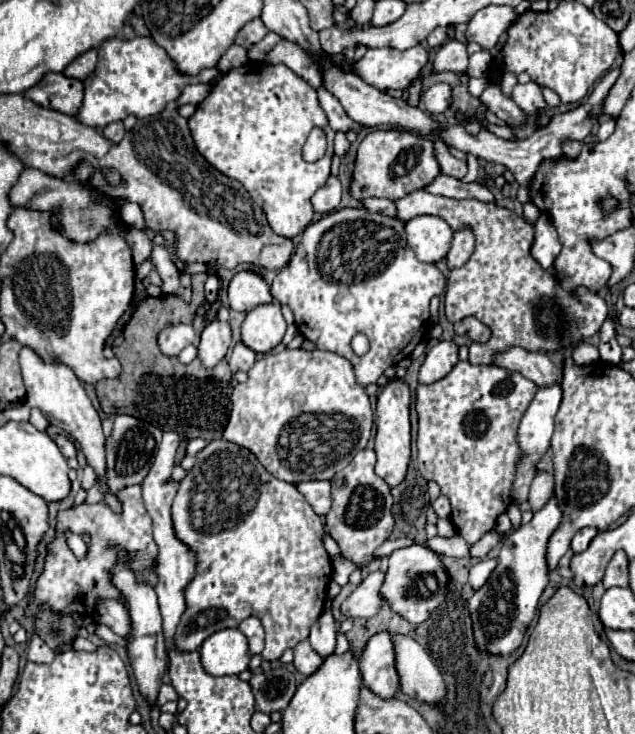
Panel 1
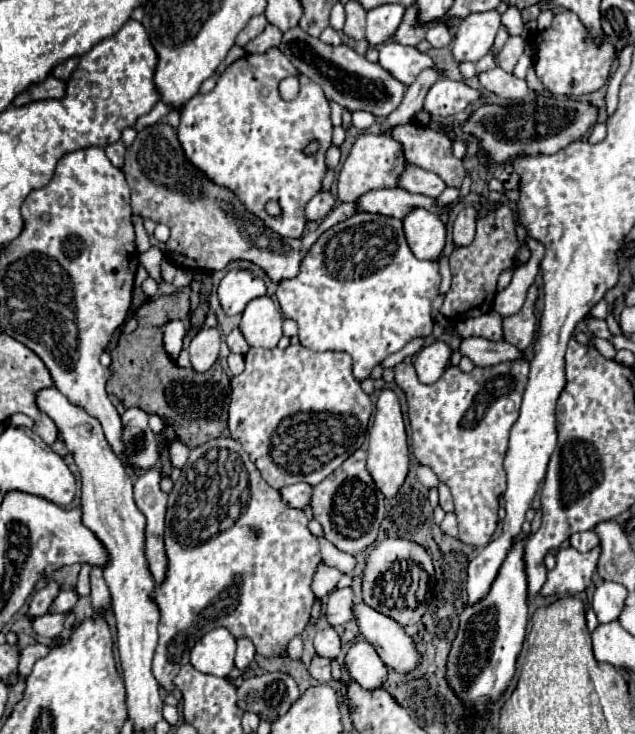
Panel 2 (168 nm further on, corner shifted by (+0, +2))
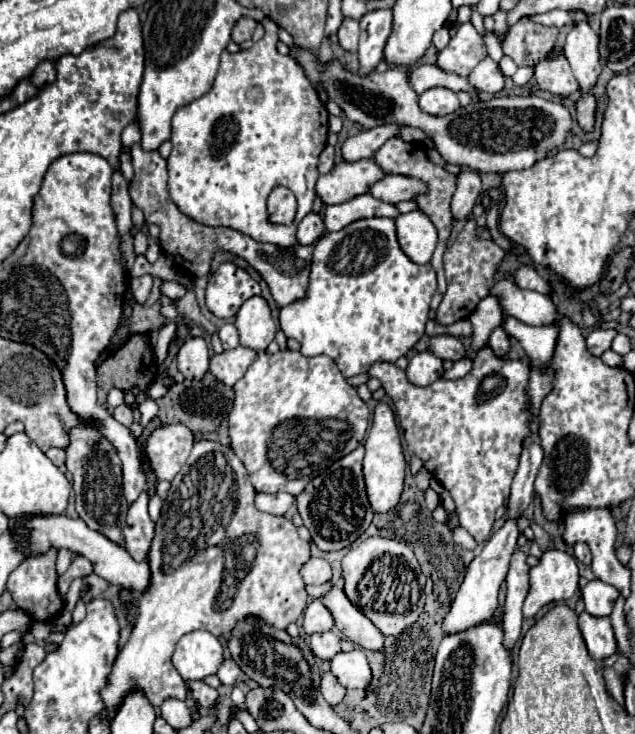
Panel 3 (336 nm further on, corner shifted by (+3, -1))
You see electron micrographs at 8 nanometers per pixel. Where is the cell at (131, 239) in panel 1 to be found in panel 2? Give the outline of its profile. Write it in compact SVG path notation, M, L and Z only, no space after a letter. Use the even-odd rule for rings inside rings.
M146 251L146 253L140 255L142 267L148 271L150 277L154 277L156 283L162 281L162 277L160 277L160 263L162 263L162 259L164 259L162 251Z

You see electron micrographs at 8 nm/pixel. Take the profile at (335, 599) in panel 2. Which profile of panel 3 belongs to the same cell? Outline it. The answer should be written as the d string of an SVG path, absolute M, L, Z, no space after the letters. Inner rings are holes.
M313 600L313 602L305 608L303 630L305 630L307 634L325 632L325 630L331 630L333 626L335 626L335 620L333 620L329 608L327 608L321 600Z

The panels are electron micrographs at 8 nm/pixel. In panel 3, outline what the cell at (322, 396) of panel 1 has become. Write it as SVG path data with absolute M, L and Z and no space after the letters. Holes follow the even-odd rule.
M279 350L269 354L257 352L257 360L245 376L233 386L235 402L229 414L231 448L247 468L257 492L289 492L301 494L305 486L327 470L335 460L353 452L369 426L369 408L359 398L357 390L343 378L337 364L329 356L305 358L301 352Z

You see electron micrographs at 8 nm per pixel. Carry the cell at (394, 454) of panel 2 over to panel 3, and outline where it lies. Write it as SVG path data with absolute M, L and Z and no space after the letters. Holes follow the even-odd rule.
M379 402L373 412L373 424L365 440L365 460L363 460L363 474L367 484L367 496L373 506L373 512L389 512L399 504L399 496L403 492L403 478L405 478L405 456L401 448L401 438L397 430L395 416L389 404Z

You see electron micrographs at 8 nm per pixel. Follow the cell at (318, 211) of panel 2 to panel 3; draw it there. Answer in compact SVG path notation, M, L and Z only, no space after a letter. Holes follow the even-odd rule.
M309 212L297 226L297 240L299 244L311 244L325 232L323 218L317 212Z

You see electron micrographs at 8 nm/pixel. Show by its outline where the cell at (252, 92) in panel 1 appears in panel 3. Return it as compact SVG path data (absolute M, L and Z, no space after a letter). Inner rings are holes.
M265 18L265 36L255 42L249 50L237 54L223 52L221 66L213 88L201 98L179 108L173 116L171 134L171 156L169 166L169 188L171 198L187 216L207 226L229 226L259 242L271 242L281 248L291 248L297 244L297 224L311 212L315 198L315 182L319 178L317 158L327 144L327 108L321 102L317 90L311 86L299 64L291 56L277 52L277 30L279 26ZM275 186L289 188L297 202L299 212L291 226L275 226L267 222L267 196Z

